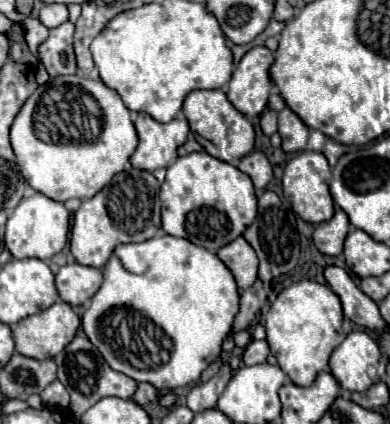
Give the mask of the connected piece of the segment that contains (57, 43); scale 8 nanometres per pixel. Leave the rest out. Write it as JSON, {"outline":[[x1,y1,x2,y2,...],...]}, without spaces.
{"outline":[[66,21,50,29,48,39,40,45,40,61,50,77,76,75,78,63,74,55,74,23]]}

